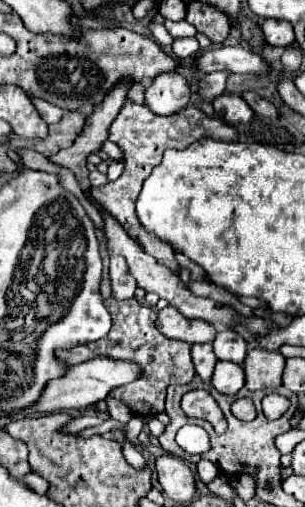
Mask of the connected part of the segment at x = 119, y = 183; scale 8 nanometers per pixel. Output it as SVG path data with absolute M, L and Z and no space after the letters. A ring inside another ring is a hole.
M126 101L120 115L116 117L116 121L112 123L112 129L110 129L110 141L114 141L122 151L124 151L124 171L122 175L104 185L104 187L94 187L90 193L92 197L124 227L124 231L136 239L140 243L140 247L156 257L162 265L166 265L168 269L172 271L178 271L178 261L172 253L172 247L164 241L160 241L158 237L150 235L144 231L144 227L140 225L138 217L136 217L136 211L134 211L134 201L140 193L140 187L144 183L144 179L152 173L152 169L162 161L162 155L166 149L186 149L190 143L202 139L202 137L212 137L212 139L218 139L218 141L236 141L238 139L238 133L232 125L220 121L220 119L214 119L214 117L208 117L204 111L196 109L196 107L184 107L180 109L178 113L172 113L168 117L162 117L162 115L156 115L152 113L146 105L138 105L138 103L132 103L132 101Z

